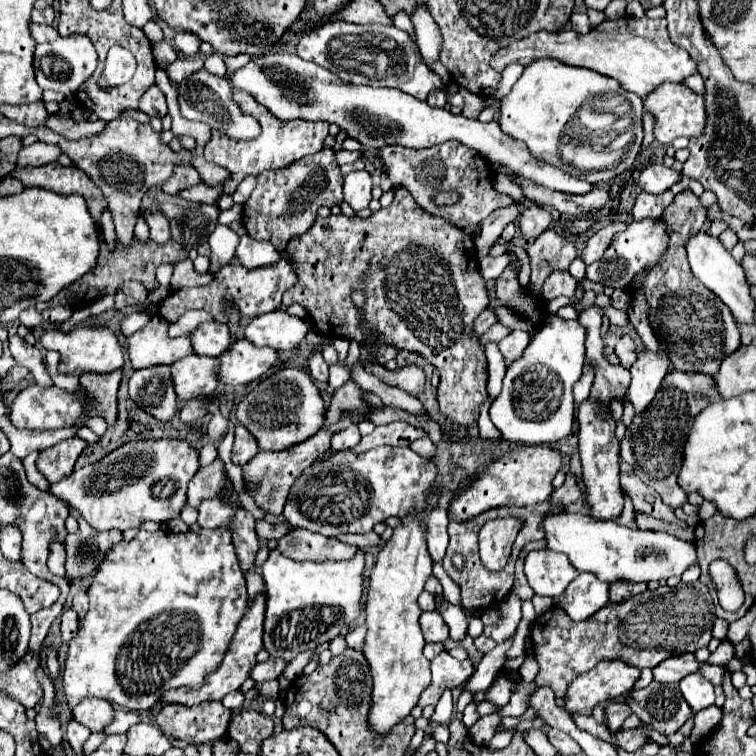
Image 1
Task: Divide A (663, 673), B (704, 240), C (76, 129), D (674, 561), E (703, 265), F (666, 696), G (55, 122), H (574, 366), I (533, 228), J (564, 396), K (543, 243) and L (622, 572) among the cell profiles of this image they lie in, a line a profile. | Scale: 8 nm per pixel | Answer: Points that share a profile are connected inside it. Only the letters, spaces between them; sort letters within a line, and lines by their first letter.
A
B E
C G
D L
F
H J
I
K

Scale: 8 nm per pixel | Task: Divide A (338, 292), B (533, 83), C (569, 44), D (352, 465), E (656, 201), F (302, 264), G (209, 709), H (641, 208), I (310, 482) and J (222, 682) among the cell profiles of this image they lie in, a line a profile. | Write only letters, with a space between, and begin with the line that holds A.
A F
B
C
D I
E H
G
J

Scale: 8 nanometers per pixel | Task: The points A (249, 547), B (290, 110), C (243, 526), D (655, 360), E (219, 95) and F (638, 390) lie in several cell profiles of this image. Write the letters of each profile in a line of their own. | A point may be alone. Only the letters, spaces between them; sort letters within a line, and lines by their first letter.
A C
B
D F
E

